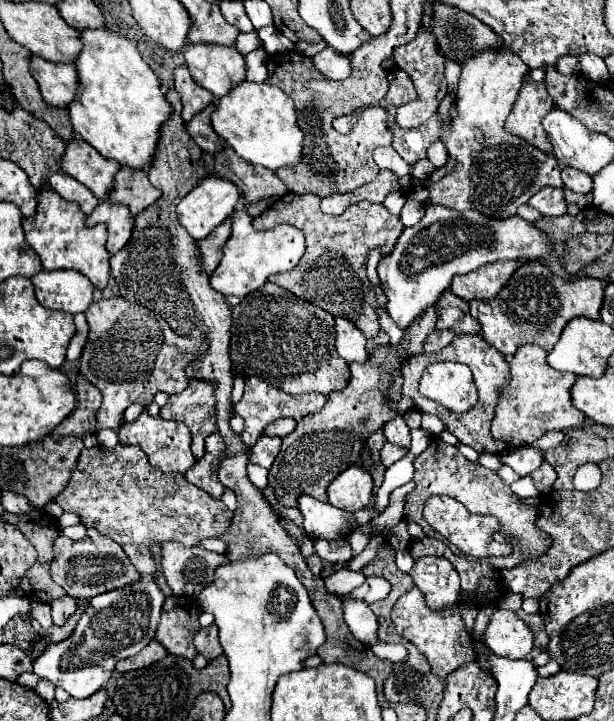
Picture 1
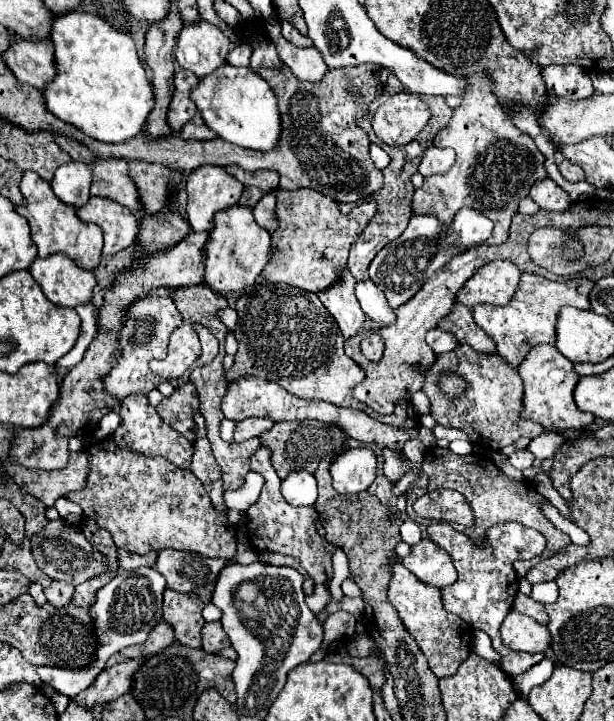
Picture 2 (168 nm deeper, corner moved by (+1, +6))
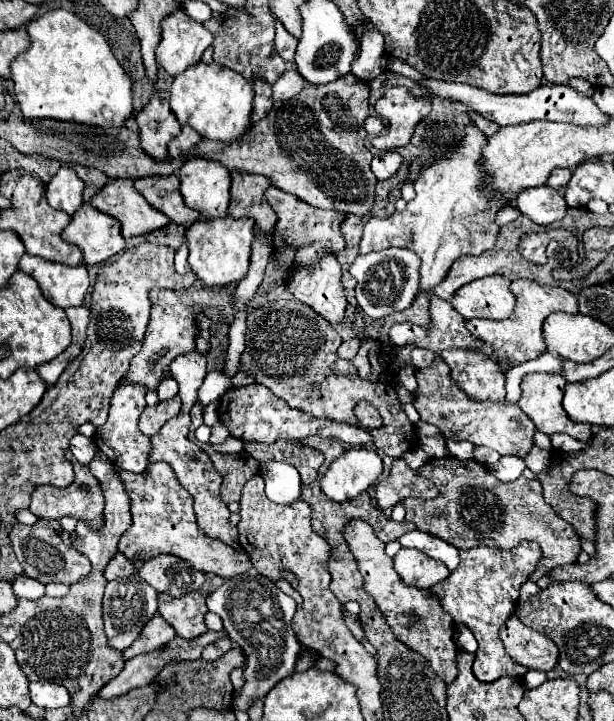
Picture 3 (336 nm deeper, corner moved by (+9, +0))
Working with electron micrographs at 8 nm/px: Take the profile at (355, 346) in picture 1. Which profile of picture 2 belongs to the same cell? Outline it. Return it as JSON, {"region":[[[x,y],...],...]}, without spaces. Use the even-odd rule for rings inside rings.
{"region":[[[345,271],[341,283],[335,283],[331,289],[319,293],[321,303],[335,317],[345,339],[355,337],[363,329],[363,323],[367,319],[355,297],[355,283],[357,281],[351,277],[351,273]]]}

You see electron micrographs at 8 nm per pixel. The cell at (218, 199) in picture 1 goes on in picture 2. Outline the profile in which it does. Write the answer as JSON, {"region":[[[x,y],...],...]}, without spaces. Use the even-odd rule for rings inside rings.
{"region":[[[203,165],[197,167],[189,179],[187,179],[187,221],[193,231],[211,231],[213,229],[213,217],[217,211],[227,209],[239,201],[243,193],[243,185],[235,177],[229,177],[223,167]]]}

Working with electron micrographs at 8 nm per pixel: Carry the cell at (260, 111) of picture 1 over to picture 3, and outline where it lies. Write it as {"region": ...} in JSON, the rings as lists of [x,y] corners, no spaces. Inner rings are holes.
{"region":[[[215,61],[209,65],[195,63],[193,67],[187,67],[187,71],[175,75],[169,87],[169,101],[177,121],[181,125],[191,125],[205,139],[235,141],[239,139],[239,135],[243,135],[243,131],[247,131],[247,125],[251,125],[249,121],[253,109],[251,83],[243,75]]]}

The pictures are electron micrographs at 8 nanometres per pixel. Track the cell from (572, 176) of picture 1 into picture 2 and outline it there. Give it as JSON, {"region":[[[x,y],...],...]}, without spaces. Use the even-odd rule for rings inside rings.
{"region":[[[563,159],[563,161],[559,163],[559,171],[561,171],[561,175],[563,175],[567,181],[571,181],[571,183],[579,183],[579,181],[585,179],[583,169],[579,169],[579,165],[575,165],[575,163],[567,161],[567,159]]]}

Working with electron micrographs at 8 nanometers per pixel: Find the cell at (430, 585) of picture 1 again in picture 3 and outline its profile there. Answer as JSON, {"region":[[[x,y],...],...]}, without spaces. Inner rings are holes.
{"region":[[[403,547],[393,557],[393,561],[395,561],[395,571],[403,579],[403,583],[411,585],[411,587],[419,587],[419,589],[433,587],[433,585],[441,583],[443,579],[447,579],[447,575],[449,575],[447,567],[441,561],[427,557],[419,549]]]}

